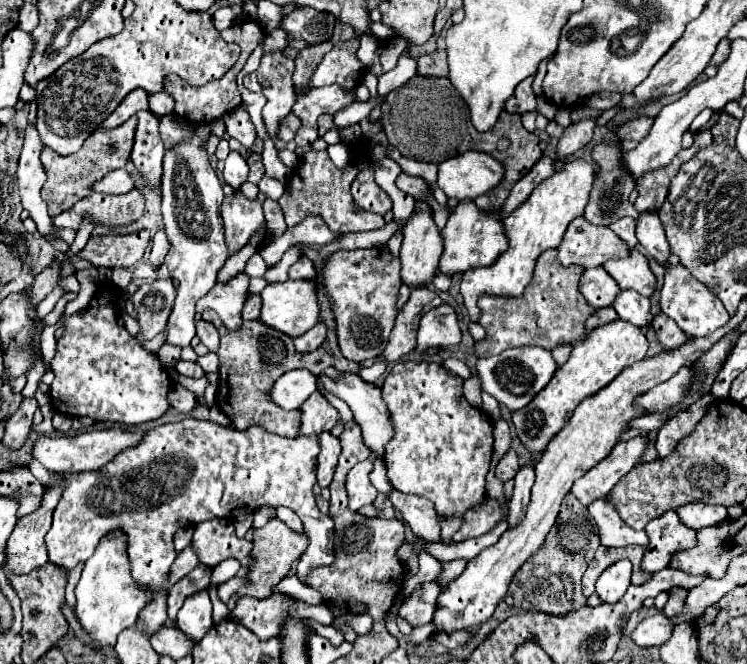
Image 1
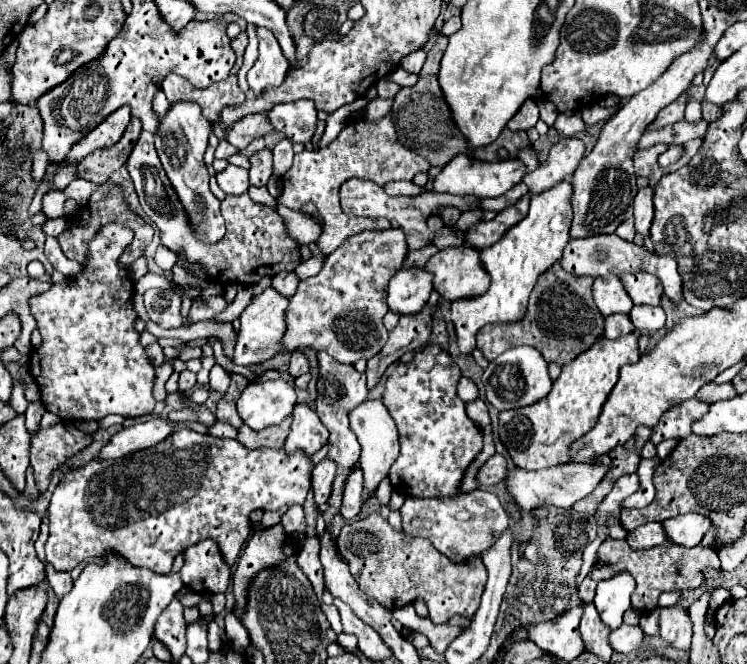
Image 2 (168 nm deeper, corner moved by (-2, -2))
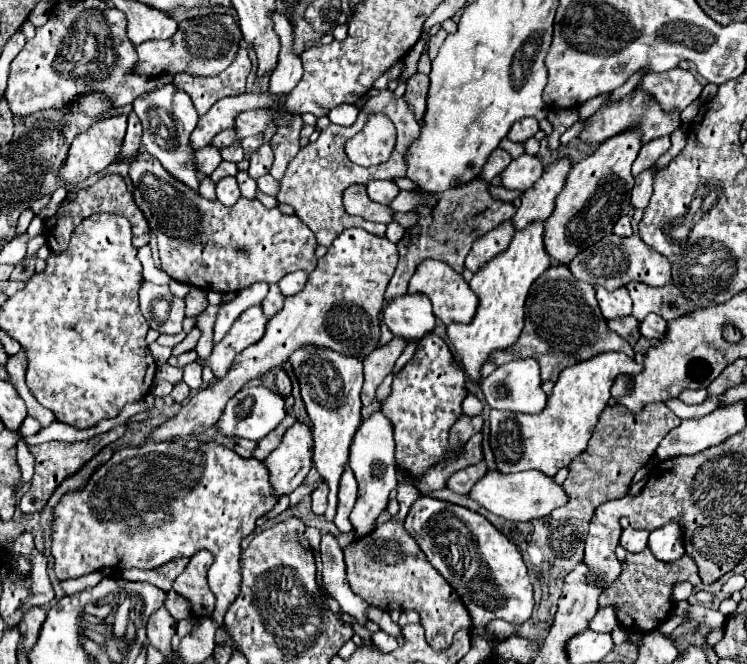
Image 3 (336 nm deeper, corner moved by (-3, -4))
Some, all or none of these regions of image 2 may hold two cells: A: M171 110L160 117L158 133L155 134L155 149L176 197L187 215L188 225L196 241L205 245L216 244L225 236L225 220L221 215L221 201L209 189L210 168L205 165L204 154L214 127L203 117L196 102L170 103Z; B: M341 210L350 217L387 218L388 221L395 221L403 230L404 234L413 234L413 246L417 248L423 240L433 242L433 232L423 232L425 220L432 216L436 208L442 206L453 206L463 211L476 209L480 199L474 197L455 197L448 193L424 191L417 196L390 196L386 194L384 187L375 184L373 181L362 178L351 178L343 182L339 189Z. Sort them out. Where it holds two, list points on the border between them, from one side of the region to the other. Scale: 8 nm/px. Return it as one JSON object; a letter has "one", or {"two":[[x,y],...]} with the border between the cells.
{"A":"one","B":"one"}

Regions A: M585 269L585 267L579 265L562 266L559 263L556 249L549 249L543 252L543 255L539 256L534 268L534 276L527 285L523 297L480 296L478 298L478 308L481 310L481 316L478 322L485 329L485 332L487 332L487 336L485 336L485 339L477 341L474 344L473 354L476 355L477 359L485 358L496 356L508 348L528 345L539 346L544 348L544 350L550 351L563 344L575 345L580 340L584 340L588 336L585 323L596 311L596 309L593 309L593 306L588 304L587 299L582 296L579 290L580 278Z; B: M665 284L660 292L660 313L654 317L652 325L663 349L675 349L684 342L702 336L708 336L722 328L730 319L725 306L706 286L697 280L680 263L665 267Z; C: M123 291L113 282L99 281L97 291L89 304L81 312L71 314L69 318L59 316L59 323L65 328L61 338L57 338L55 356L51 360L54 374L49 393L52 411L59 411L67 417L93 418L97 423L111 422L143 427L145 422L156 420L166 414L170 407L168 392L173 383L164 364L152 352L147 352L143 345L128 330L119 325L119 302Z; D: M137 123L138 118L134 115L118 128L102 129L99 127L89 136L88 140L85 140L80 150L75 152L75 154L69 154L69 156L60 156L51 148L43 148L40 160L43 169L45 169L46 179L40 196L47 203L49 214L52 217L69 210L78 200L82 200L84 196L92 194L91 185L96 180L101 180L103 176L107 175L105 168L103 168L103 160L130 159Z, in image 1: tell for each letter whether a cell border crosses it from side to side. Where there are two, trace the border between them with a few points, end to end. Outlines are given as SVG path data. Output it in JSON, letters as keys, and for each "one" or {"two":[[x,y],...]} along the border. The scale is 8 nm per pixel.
{"A":"one","B":{"two":[[660,313],[667,315],[689,339]]},"C":"one","D":"one"}

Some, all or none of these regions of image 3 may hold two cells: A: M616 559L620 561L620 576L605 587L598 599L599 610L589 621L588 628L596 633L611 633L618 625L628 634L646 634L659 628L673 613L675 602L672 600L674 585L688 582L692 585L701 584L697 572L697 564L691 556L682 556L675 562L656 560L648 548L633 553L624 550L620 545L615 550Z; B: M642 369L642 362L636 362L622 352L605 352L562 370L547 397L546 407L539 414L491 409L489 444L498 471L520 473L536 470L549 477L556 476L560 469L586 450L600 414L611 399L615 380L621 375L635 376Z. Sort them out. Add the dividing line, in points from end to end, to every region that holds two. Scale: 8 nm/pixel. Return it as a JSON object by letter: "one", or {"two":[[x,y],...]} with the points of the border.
{"A":{"two":[[599,609],[604,606],[610,606],[617,613],[617,622],[619,624]]},"B":"one"}

